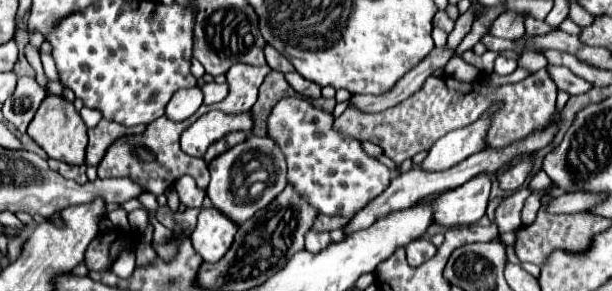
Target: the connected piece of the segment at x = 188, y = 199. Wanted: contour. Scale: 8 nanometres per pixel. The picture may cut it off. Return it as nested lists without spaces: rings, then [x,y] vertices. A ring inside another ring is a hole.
[[[182,176],[178,180],[178,196],[180,196],[180,202],[184,206],[188,206],[188,208],[200,208],[202,200],[206,196],[206,190],[198,188],[192,176]]]

